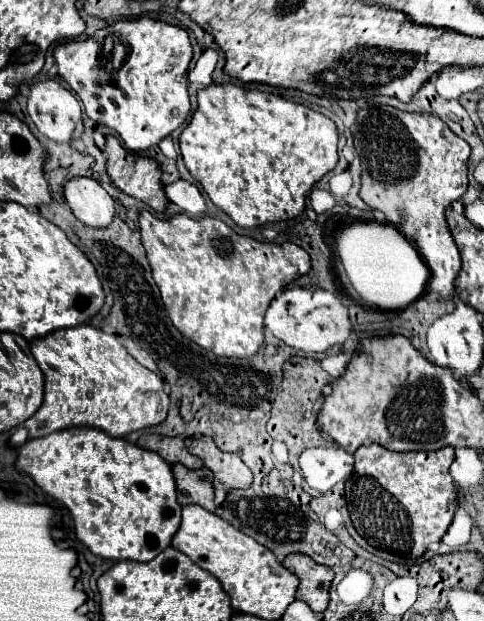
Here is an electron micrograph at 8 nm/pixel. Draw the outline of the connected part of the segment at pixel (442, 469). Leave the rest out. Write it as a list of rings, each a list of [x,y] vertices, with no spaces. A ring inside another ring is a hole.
[[[376,443],[354,453],[354,473],[346,481],[346,503],[350,519],[368,545],[402,559],[416,561],[428,545],[438,543],[448,531],[456,511],[456,489],[450,477],[454,447],[434,453],[394,453]]]

